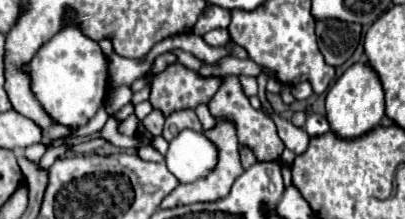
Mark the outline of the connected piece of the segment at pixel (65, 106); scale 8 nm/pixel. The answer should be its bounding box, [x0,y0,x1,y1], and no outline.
[21,26,111,130]

